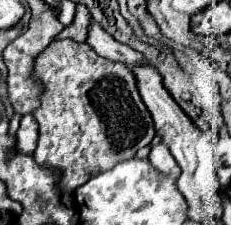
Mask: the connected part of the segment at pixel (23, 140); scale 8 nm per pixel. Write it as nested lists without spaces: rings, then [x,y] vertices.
[[[24,115],[20,119],[20,129],[16,133],[16,149],[18,153],[34,153],[36,149],[36,141],[38,141],[38,125],[34,121],[34,117]]]

